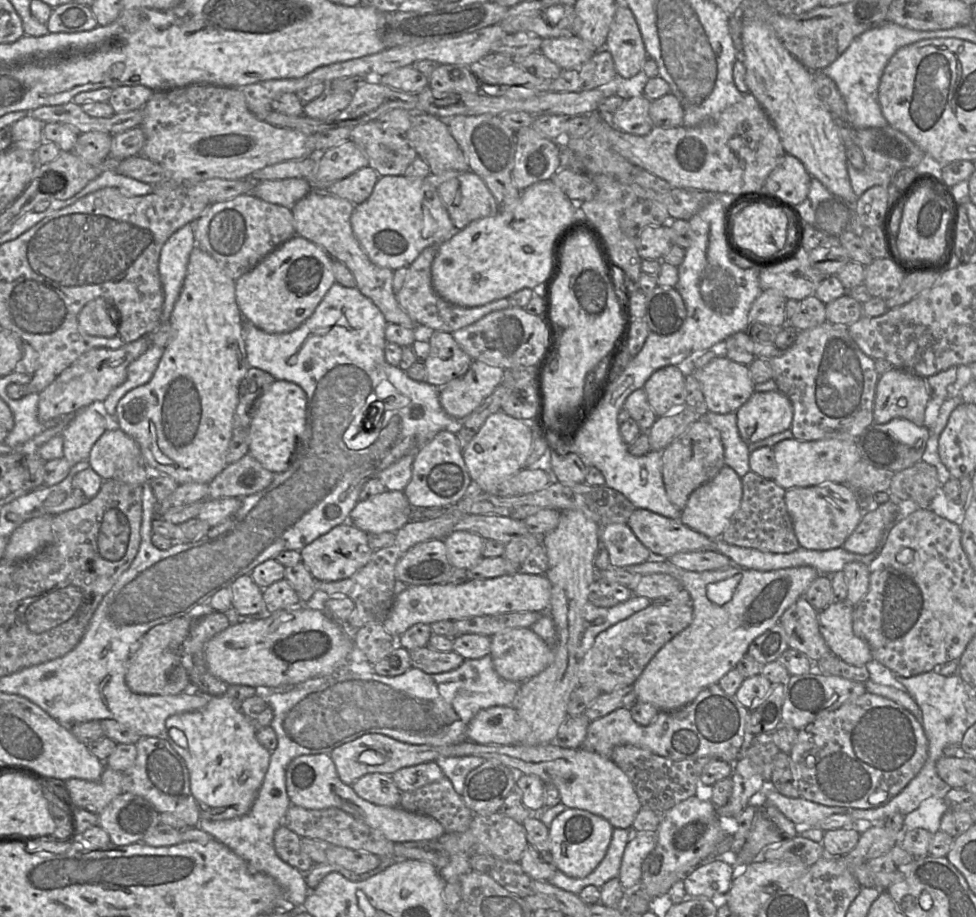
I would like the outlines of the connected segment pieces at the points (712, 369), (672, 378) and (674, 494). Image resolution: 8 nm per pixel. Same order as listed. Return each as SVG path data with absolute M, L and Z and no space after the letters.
M719 356L692 373L699 382L708 411L736 412L755 392L747 365Z
M677 365L655 371L645 382L643 389L657 417L668 415L685 405L685 375Z
M698 418L684 434L662 451L662 476L668 499L677 509L683 510L690 494L702 484L714 478L724 465L724 447L720 432L703 418Z

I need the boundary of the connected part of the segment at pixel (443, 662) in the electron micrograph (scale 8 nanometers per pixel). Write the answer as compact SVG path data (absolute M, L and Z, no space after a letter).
M417 648L409 651L412 668L422 670L427 674L438 674L457 669L464 658L454 651L439 652L429 648Z

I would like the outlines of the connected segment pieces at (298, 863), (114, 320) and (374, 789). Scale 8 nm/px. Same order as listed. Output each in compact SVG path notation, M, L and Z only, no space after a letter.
M285 825L280 826L274 834L274 848L277 855L287 864L302 873L307 873L313 867L312 859L304 852L301 837L288 829Z
M98 297L81 309L78 324L88 335L114 337L118 333L119 312L112 303Z
M366 774L356 780L351 787L360 798L372 804L385 807L399 806L401 791L390 775Z

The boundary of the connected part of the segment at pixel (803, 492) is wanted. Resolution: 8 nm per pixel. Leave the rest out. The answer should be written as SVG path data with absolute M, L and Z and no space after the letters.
M828 482L791 488L785 491L784 499L798 543L808 550L825 551L842 547L862 518L856 494L846 484Z

